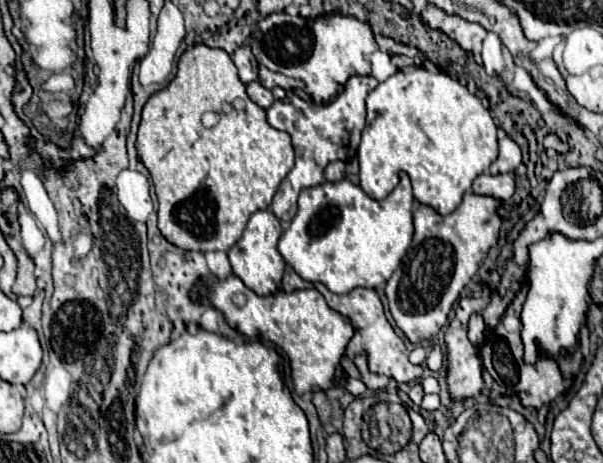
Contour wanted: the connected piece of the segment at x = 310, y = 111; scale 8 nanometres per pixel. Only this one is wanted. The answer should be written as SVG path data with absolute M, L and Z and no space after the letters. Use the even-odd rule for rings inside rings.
M371 75L349 77L341 93L331 103L307 103L296 94L288 93L284 101L276 100L267 109L269 125L281 131L287 131L295 147L295 167L281 181L271 203L271 211L283 223L283 227L287 227L293 215L297 213L297 197L301 189L323 183L323 169L327 167L329 161L349 159L349 145L357 129L357 123L359 123L359 129L365 127L365 97L369 93L369 81L371 81L371 87L379 83Z

